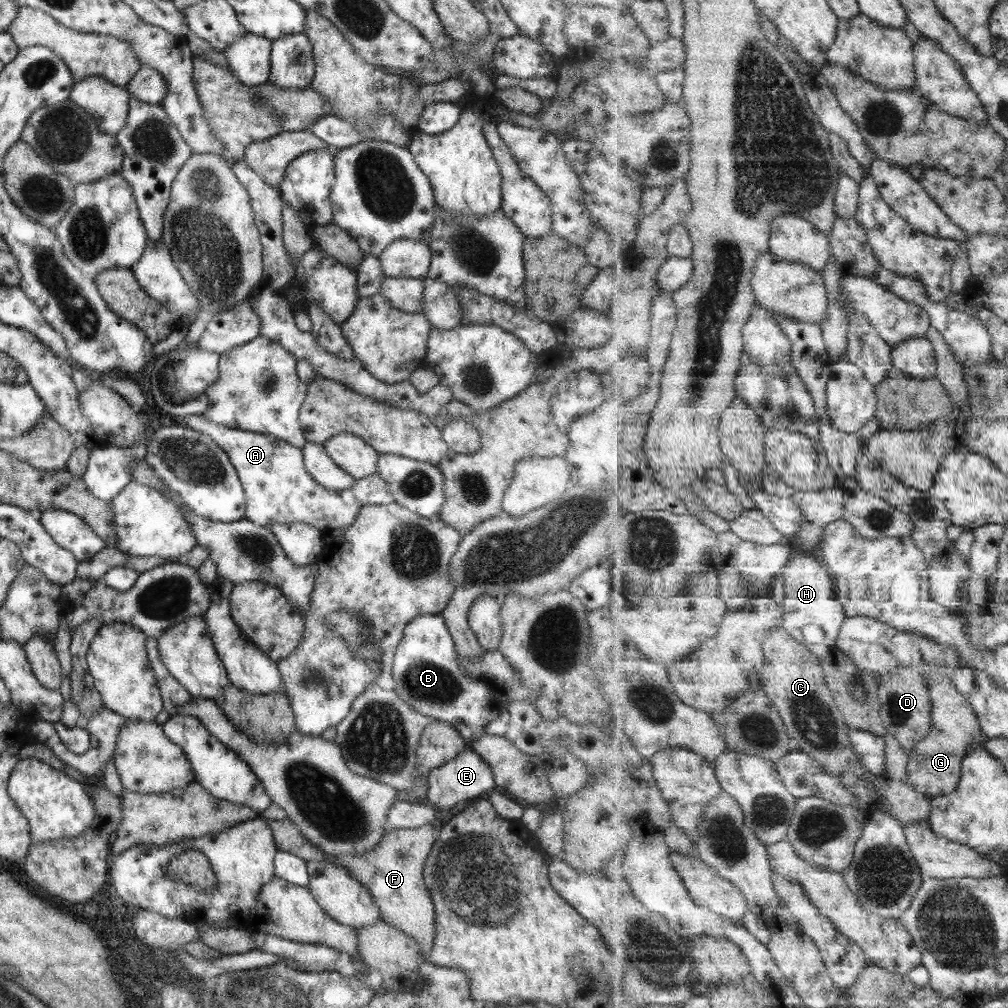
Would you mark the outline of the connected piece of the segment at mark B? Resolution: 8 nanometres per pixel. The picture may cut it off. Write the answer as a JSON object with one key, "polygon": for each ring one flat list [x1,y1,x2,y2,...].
{"polygon":[[429,614,412,618,404,626,391,662,392,690,419,714,448,722,469,743,483,735,484,726,499,716,500,703,493,699,491,688,461,674,455,655,443,618]]}

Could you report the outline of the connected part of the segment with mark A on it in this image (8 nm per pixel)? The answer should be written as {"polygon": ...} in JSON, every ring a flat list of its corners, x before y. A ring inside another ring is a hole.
{"polygon":[[203,415,184,416,181,425,207,435,227,455,236,470,236,475,244,492,244,518,257,524,257,526,269,526,273,523,304,523,317,528,317,531,321,533,334,536,337,540,340,540,343,532,353,524,357,511,362,507,358,499,351,494,350,489,331,491,319,486,304,469,302,452,271,435,219,426,206,421]]}

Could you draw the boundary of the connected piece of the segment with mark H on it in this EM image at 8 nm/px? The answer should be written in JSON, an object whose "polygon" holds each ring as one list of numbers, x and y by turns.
{"polygon":[[797,556,783,570,785,593,783,598,783,626,817,657,826,657,836,647,847,613,835,592,835,580,819,558]]}

